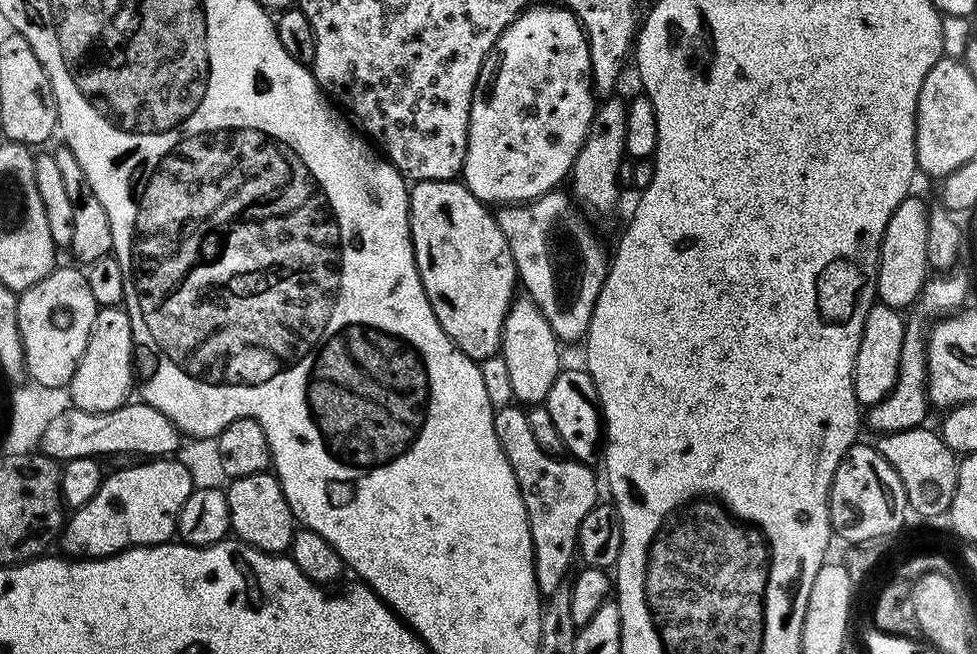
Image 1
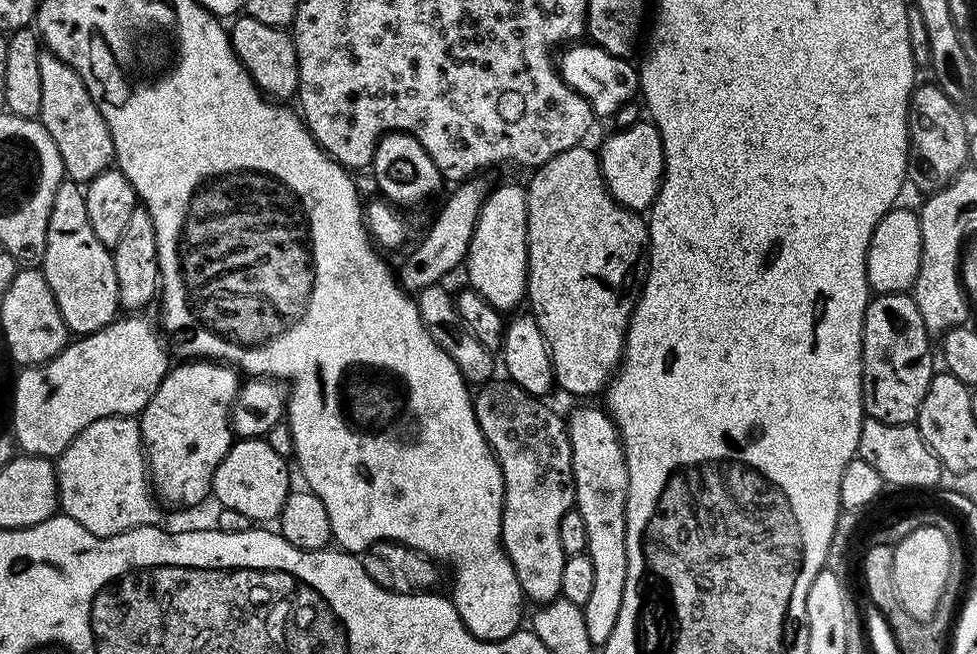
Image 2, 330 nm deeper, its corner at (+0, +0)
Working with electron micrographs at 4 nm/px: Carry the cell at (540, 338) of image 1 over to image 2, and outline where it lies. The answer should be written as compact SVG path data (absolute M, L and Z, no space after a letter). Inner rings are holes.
M500 184L489 191L480 207L468 247L467 283L490 306L508 314L525 303L528 294L528 194L516 184Z

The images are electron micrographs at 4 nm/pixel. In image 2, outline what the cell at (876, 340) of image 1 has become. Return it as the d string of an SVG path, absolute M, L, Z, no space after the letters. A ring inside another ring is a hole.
M886 292L869 299L864 315L862 354L864 410L871 419L887 424L915 421L934 375L931 342L922 314L918 314L918 306L911 295Z

